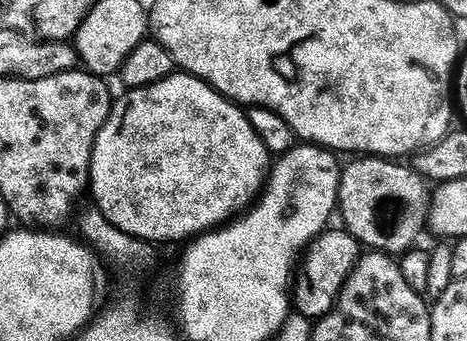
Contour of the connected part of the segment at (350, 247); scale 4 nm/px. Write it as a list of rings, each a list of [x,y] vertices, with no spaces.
[[[346,228],[335,229],[324,230],[311,241],[293,279],[294,309],[312,320],[324,318],[334,308],[361,257],[361,244],[358,240]]]

